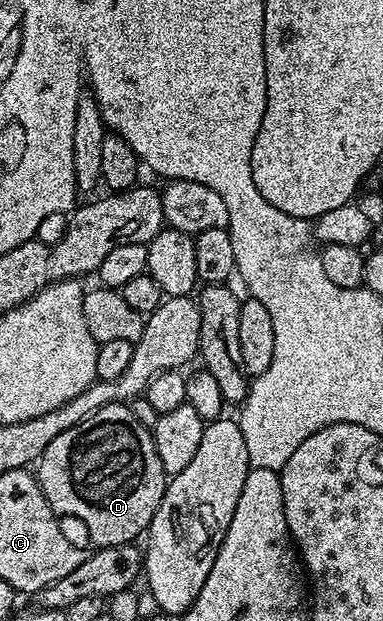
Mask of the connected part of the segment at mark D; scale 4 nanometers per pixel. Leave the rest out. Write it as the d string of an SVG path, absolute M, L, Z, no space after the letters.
M125 402L103 406L71 430L63 430L47 446L35 475L58 517L74 516L89 531L97 548L132 544L136 536L144 537L167 483L152 431L135 418Z

